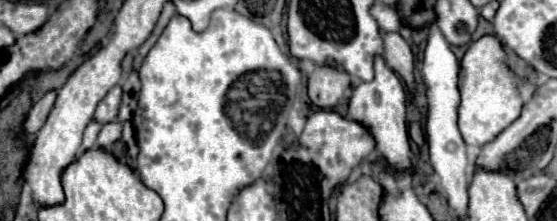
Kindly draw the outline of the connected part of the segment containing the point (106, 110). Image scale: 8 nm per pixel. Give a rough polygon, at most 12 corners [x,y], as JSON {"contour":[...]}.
{"contour":[[122,88],[104,96],[94,112],[98,124],[114,122],[118,116]]}

